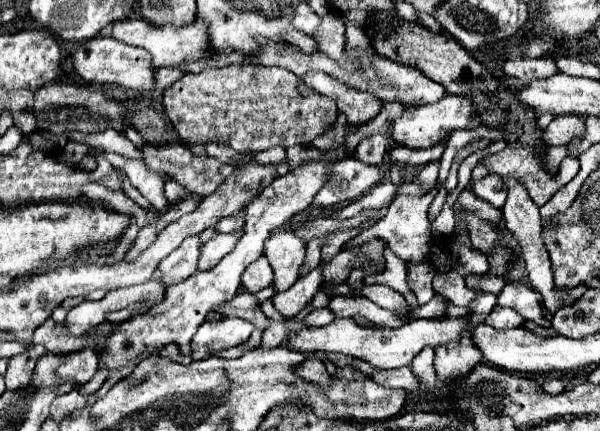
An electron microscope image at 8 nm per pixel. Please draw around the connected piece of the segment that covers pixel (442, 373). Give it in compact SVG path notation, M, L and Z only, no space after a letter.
M470 331L462 333L460 343L448 343L448 345L456 345L458 349L444 349L444 345L436 347L434 369L436 369L436 379L440 383L466 377L466 373L470 373L470 369L474 369L474 365L482 361L482 353L470 341Z

